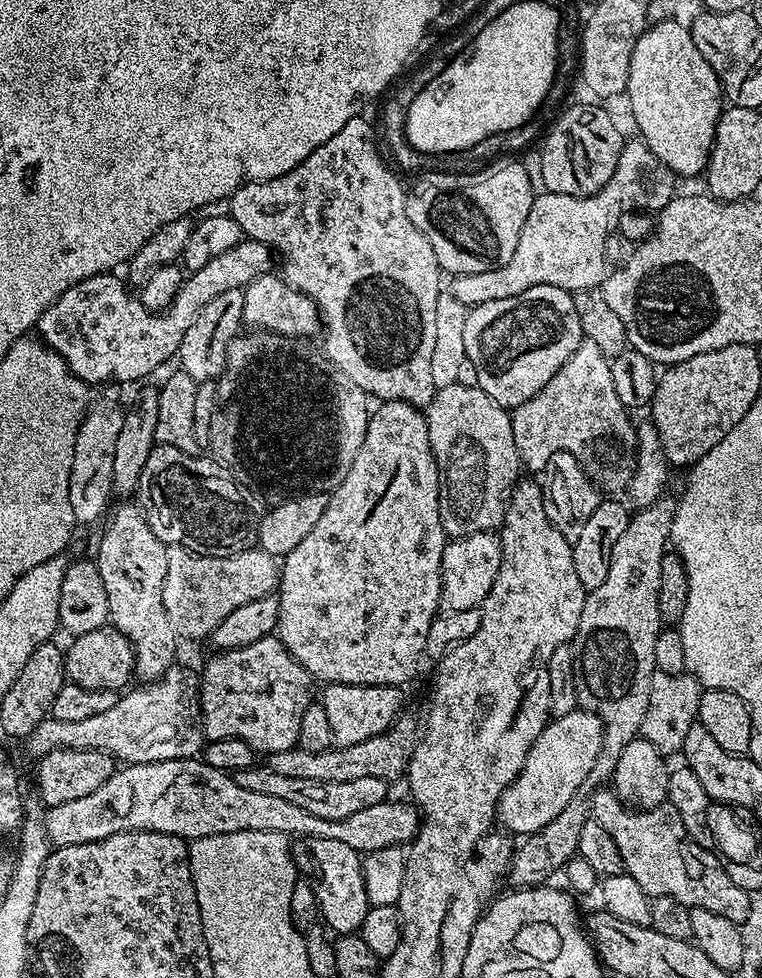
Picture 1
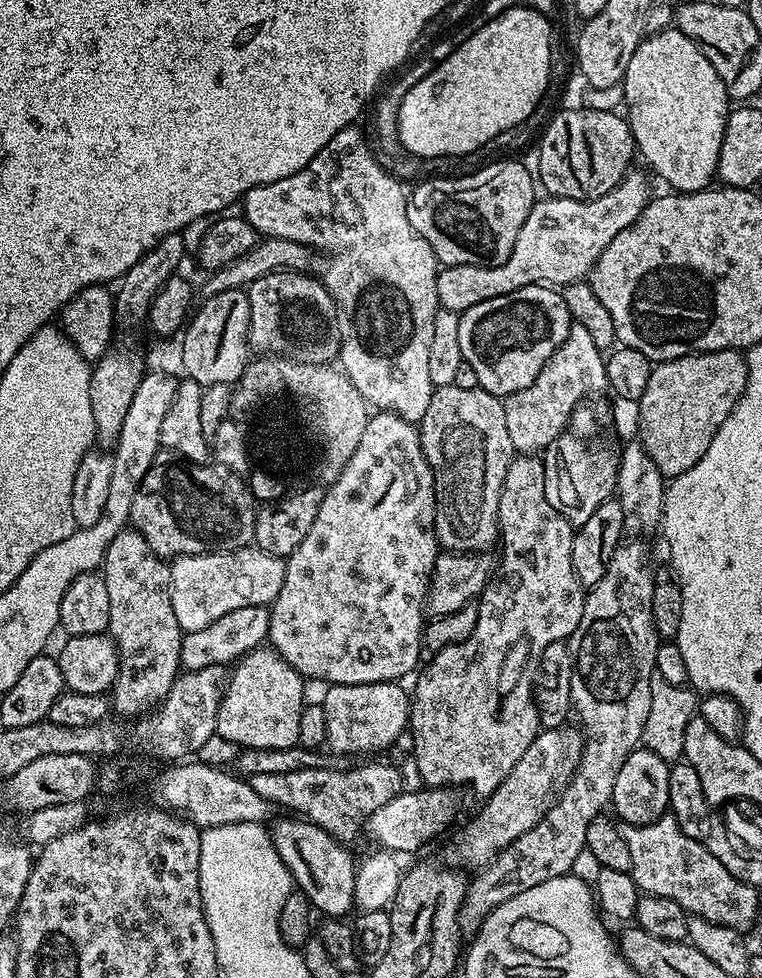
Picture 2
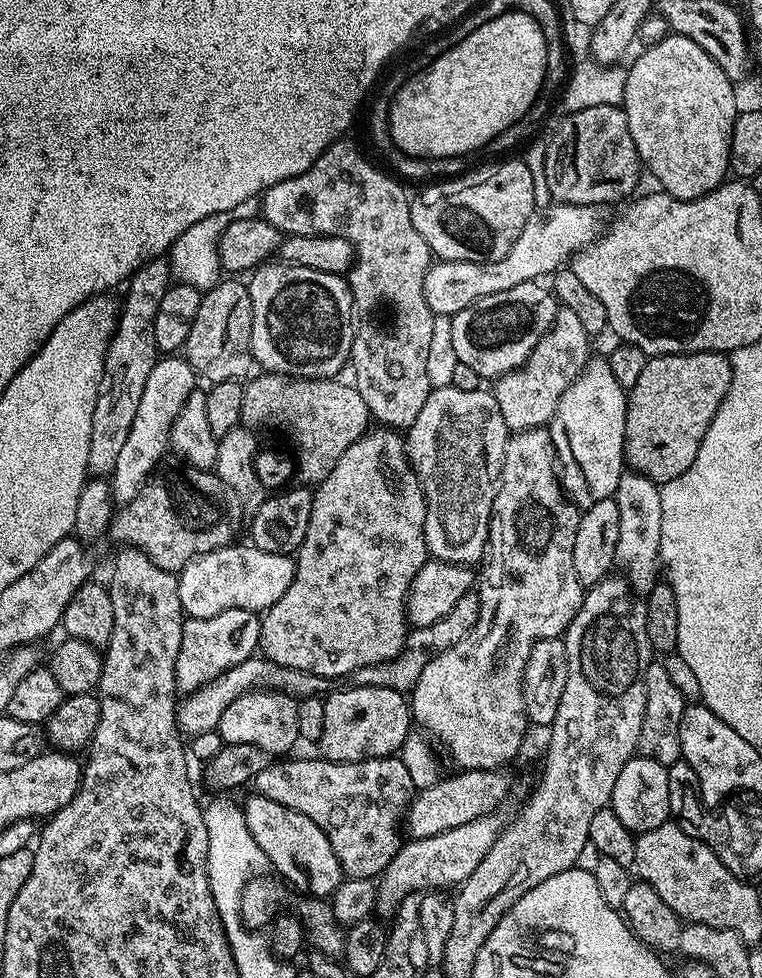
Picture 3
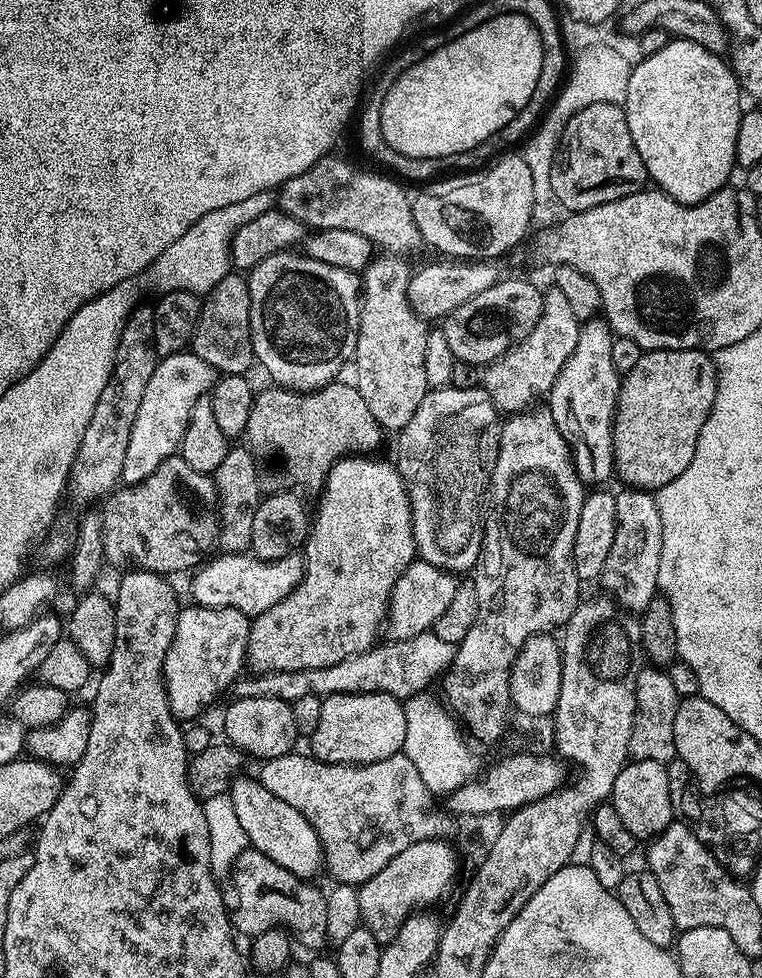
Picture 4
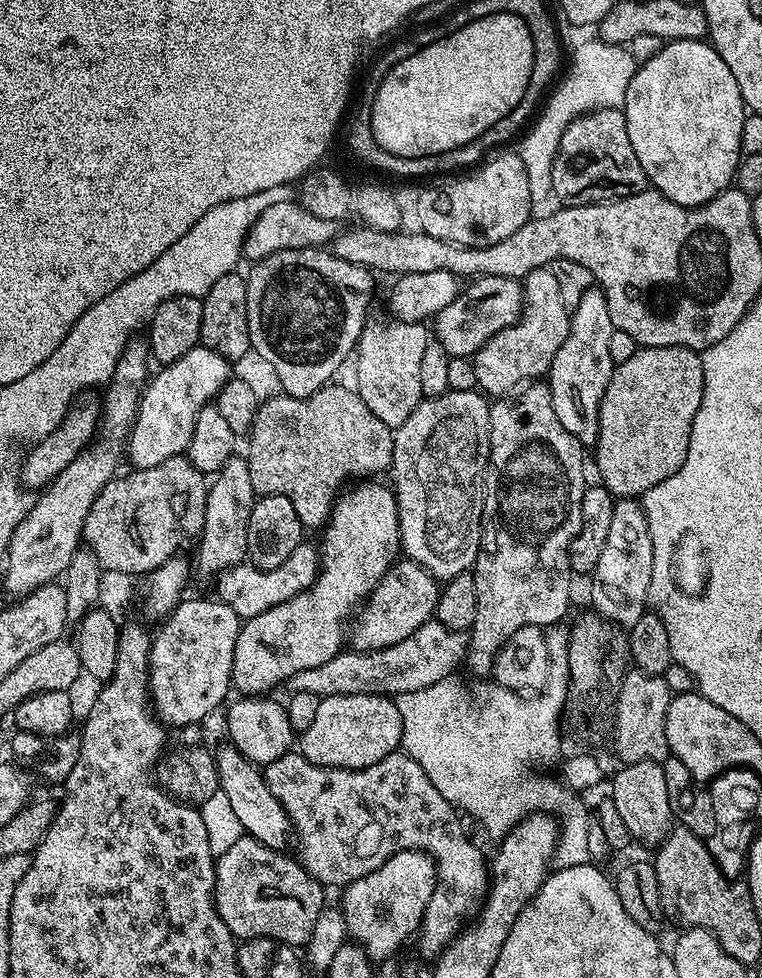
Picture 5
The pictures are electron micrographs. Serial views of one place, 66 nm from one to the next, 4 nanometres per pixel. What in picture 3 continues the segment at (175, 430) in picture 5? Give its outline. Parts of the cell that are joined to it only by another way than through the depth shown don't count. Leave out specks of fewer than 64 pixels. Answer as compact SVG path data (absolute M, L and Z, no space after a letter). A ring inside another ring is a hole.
M168 354L163 358L157 359L154 370L150 370L150 378L146 378L146 386L142 390L142 399L138 402L138 411L134 414L134 422L130 426L130 435L126 437L126 447L118 454L118 463L110 474L110 483L112 485L112 499L117 505L123 506L129 504L149 483L152 471L156 468L156 463L167 453L170 448L170 430L174 426L174 418L178 418L178 410L190 398L192 392L197 391L198 377L188 361L176 354Z

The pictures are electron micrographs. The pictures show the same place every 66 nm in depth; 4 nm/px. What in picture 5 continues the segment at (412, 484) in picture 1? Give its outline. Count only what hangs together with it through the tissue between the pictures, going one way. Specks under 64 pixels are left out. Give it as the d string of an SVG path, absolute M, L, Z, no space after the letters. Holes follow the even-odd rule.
M360 482L352 486L357 488L349 487L333 504L328 522L322 529L324 537L321 538L320 544L318 543L320 571L316 573L315 582L306 590L294 594L286 602L270 606L270 610L262 610L262 614L241 623L238 642L234 642L232 666L232 688L240 691L237 693L241 697L263 697L271 693L268 692L271 688L276 688L279 684L281 687L294 674L310 670L313 666L322 666L322 662L330 662L330 658L337 656L345 647L346 625L350 617L357 611L358 606L363 605L368 599L368 595L376 589L380 579L386 575L402 552L400 515L395 491L387 483L372 483L376 482Z

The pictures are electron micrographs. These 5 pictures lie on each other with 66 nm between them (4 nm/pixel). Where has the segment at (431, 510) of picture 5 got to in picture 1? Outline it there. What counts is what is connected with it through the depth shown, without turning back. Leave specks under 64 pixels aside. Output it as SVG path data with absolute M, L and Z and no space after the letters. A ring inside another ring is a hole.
M455 383L436 390L434 398L426 405L426 415L432 456L440 471L440 517L445 537L459 538L479 532L496 532L504 522L508 497L522 476L509 409L494 402L494 398L487 396L480 387L471 388Z

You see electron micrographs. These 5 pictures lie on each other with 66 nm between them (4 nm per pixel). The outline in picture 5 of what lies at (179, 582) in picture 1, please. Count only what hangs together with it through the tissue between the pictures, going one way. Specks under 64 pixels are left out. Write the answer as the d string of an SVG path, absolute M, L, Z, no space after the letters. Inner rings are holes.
M301 542L294 546L294 554L282 562L282 566L274 566L274 570L262 570L255 568L250 563L242 563L233 568L228 568L215 577L215 595L226 606L233 608L241 621L254 618L262 614L262 610L270 610L270 606L278 606L286 602L294 594L306 590L316 580L316 573L320 571L320 554L315 547L308 542Z

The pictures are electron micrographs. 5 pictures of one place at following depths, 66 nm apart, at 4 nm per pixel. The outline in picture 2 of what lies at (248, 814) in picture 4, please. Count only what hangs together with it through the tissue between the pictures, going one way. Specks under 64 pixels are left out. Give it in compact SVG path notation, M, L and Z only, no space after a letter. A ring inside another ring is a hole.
M303 818L288 819L292 820L273 819L270 824L270 833L274 846L278 850L278 858L282 858L282 862L286 862L286 870L290 870L293 885L306 894L306 898L311 902L313 909L319 915L321 912L321 917L347 917L347 912L353 911L354 908L354 878L358 867L357 861L355 859L352 861L351 854L344 849L347 847L341 841L336 840L329 832L318 827L317 824Z

